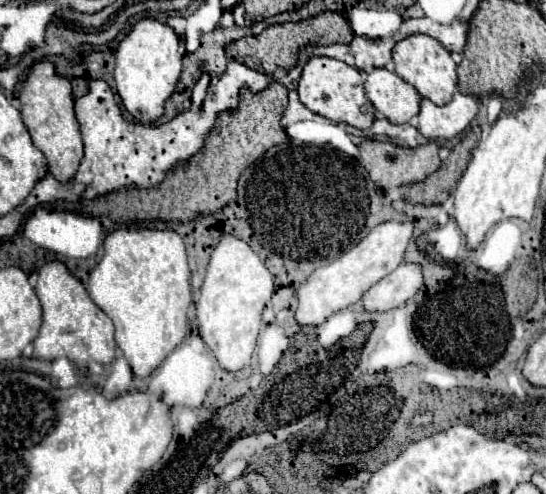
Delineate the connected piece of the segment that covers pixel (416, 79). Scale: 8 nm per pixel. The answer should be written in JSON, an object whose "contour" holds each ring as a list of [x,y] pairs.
{"contour":[[[414,33],[414,35],[408,35],[402,41],[398,41],[392,49],[392,59],[396,65],[396,75],[400,75],[404,81],[412,83],[422,97],[434,101],[436,105],[444,105],[458,91],[456,63],[452,61],[450,53],[440,45],[440,41],[426,33]]]}

